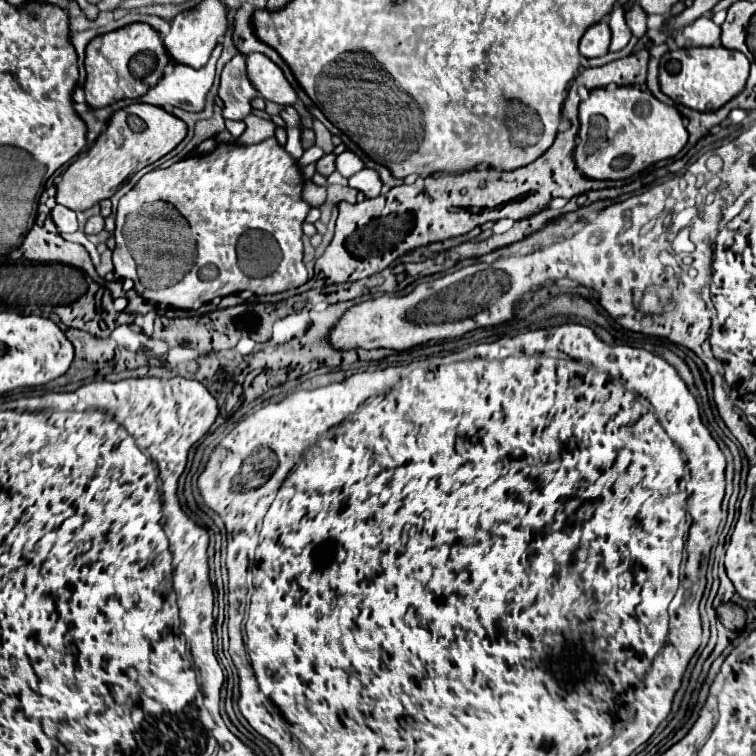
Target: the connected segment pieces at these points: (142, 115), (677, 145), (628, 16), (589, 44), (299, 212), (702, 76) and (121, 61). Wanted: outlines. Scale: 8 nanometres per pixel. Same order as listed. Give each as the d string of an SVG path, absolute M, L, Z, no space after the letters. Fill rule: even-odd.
M135 103L131 107L131 113L135 113L139 119L145 121L145 131L133 133L127 127L127 113L129 109L115 111L101 135L97 137L95 145L87 149L85 155L75 159L65 173L61 175L61 181L57 183L57 195L55 201L71 211L87 211L101 199L109 199L133 173L141 171L143 167L155 163L157 159L165 157L169 151L173 151L187 135L187 127L181 119L167 113L165 109L147 105L147 103Z
M607 87L607 89L593 89L589 99L579 105L579 147L575 147L575 163L577 169L587 175L589 179L627 179L645 167L675 157L687 143L689 133L683 125L679 111L671 105L665 105L653 97L649 91L639 91L635 87Z
M637 3L625 11L625 21L627 21L627 25L635 37L643 37L643 33L647 31L647 25L645 25L647 15L643 13L643 9Z
M599 21L593 27L589 27L585 31L585 35L581 37L581 55L583 57L603 57L609 49L609 41L611 41L611 31L607 21Z
M275 137L265 139L257 145L237 145L237 143L219 143L217 149L209 155L191 155L167 169L155 169L143 175L137 185L121 197L115 213L115 249L113 249L113 273L121 279L135 279L135 261L131 261L131 253L127 253L127 245L123 245L123 237L119 237L119 225L123 225L125 215L131 209L139 209L139 205L147 205L151 201L167 201L171 203L181 217L187 221L187 227L193 235L193 267L191 261L185 261L185 253L181 255L181 267L173 275L173 283L167 289L143 289L143 285L135 285L139 297L147 303L163 303L175 309L199 309L201 305L223 297L225 293L253 291L255 295L279 293L289 287L303 285L309 275L303 265L303 231L301 225L309 213L309 203L301 199L303 175L295 163L295 159L277 143ZM259 229L271 233L281 249L281 261L273 269L273 273L265 277L245 277L237 265L237 239L249 231Z
M691 47L667 51L659 63L659 87L677 105L685 105L695 111L717 111L743 91L749 77L749 61L739 51L725 47Z
M133 23L119 31L95 37L85 49L85 103L91 109L101 109L119 99L137 99L147 93L151 85L155 85L165 65L169 65L169 57L163 49L161 37L145 23Z

